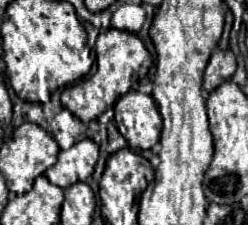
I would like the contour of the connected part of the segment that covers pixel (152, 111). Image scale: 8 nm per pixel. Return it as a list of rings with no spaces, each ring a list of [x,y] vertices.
[[[127,92],[115,104],[117,124],[129,146],[135,150],[149,150],[159,142],[163,120],[155,100],[149,94]]]

